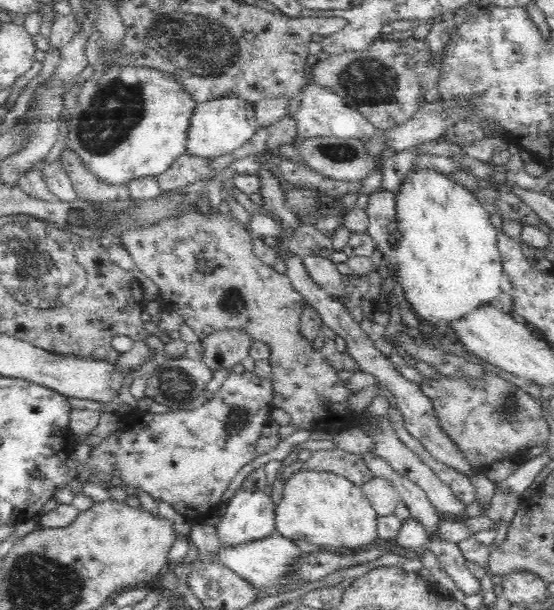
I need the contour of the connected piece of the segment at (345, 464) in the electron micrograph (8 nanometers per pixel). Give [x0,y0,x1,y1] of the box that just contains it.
[300,448,375,487]

